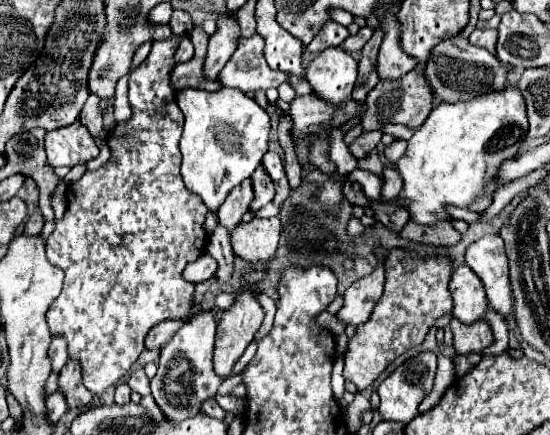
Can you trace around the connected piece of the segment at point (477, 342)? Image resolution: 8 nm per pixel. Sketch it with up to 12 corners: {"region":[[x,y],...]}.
{"region":[[451,318],[457,354],[481,354],[493,344],[485,318],[463,324]]}

